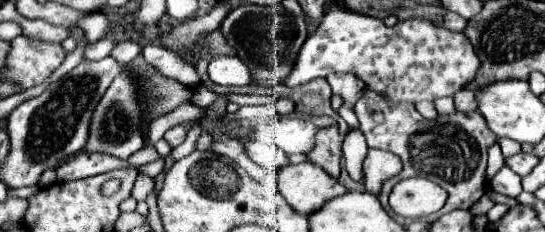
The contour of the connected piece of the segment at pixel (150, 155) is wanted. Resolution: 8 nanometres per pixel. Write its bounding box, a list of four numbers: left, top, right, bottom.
[127,148,161,168]

